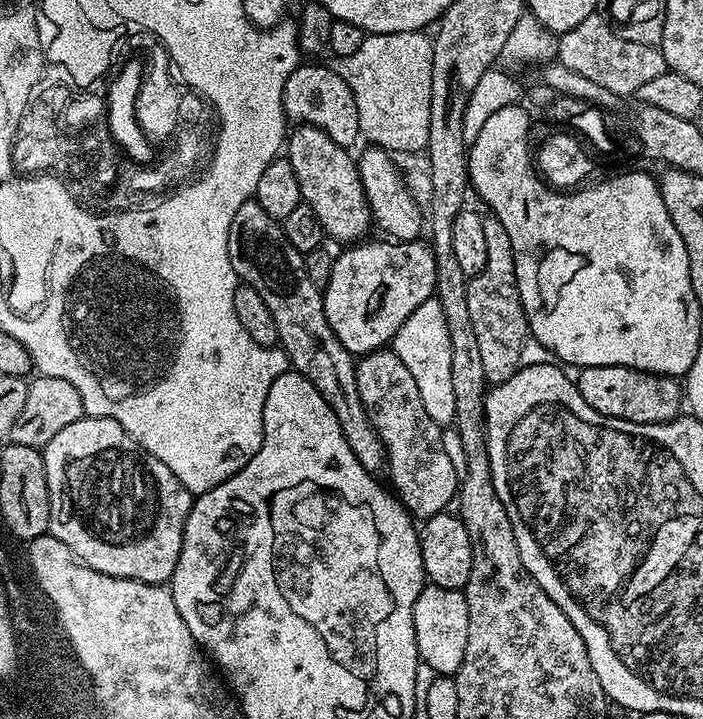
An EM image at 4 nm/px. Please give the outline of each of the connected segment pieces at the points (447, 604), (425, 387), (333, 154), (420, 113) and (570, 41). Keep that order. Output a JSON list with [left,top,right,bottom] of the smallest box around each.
[[414,583,470,677],[390,299,456,425],[286,124,374,246],[330,31,433,151],[558,14,669,98]]

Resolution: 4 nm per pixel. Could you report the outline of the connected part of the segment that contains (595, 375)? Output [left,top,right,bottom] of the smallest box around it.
[575,366,682,424]

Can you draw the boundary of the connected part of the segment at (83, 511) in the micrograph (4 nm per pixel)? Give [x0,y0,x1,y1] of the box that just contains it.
[42,414,194,585]

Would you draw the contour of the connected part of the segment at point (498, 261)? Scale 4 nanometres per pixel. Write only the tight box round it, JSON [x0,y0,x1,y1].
[466,216,529,385]

